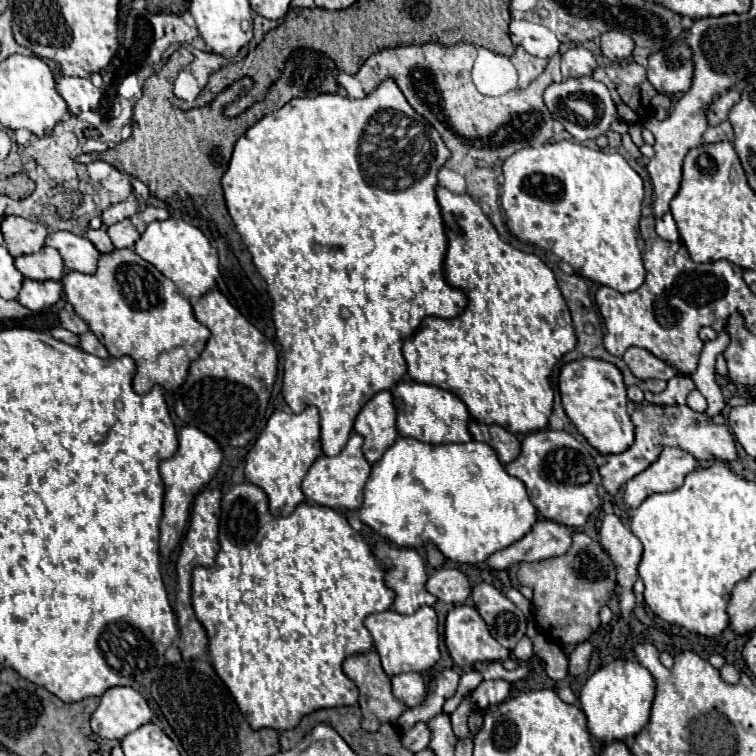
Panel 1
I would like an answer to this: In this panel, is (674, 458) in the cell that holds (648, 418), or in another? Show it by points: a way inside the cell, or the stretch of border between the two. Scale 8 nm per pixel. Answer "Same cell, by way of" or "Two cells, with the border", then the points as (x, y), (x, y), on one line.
Two cells, with the border (654, 463), (659, 459), (660, 453), (666, 447), (681, 449), (693, 455), (694, 458)

